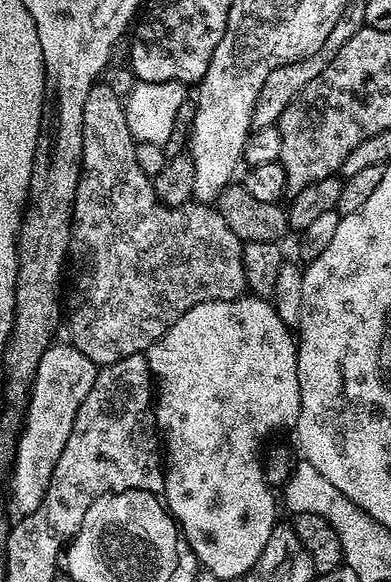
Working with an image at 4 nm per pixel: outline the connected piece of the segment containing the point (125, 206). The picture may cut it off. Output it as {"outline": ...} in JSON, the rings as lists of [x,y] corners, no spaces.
{"outline":[[[96,82],[89,90],[89,98],[85,98],[85,110],[83,111],[83,165],[77,182],[77,194],[75,205],[71,215],[71,246],[69,249],[69,288],[71,293],[65,296],[65,328],[71,331],[70,343],[75,345],[85,358],[89,358],[102,366],[112,364],[121,358],[129,358],[146,353],[151,345],[163,338],[163,335],[171,329],[173,322],[181,318],[193,306],[210,300],[235,300],[248,291],[245,278],[245,266],[243,265],[243,245],[237,235],[233,234],[225,220],[214,207],[198,202],[188,202],[176,208],[166,208],[157,198],[152,177],[147,176],[145,169],[139,165],[139,156],[135,153],[137,141],[132,136],[127,125],[127,109],[121,96],[118,96],[109,85],[104,82]]]}

